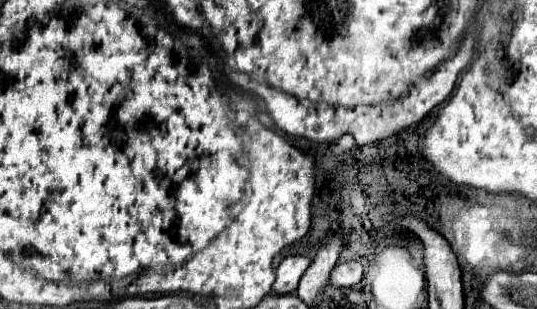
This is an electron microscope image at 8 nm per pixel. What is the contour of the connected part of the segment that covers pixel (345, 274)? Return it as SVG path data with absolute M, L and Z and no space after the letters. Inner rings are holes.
M344 262L336 264L330 274L330 286L342 288L342 286L356 286L362 280L362 264L360 262Z

